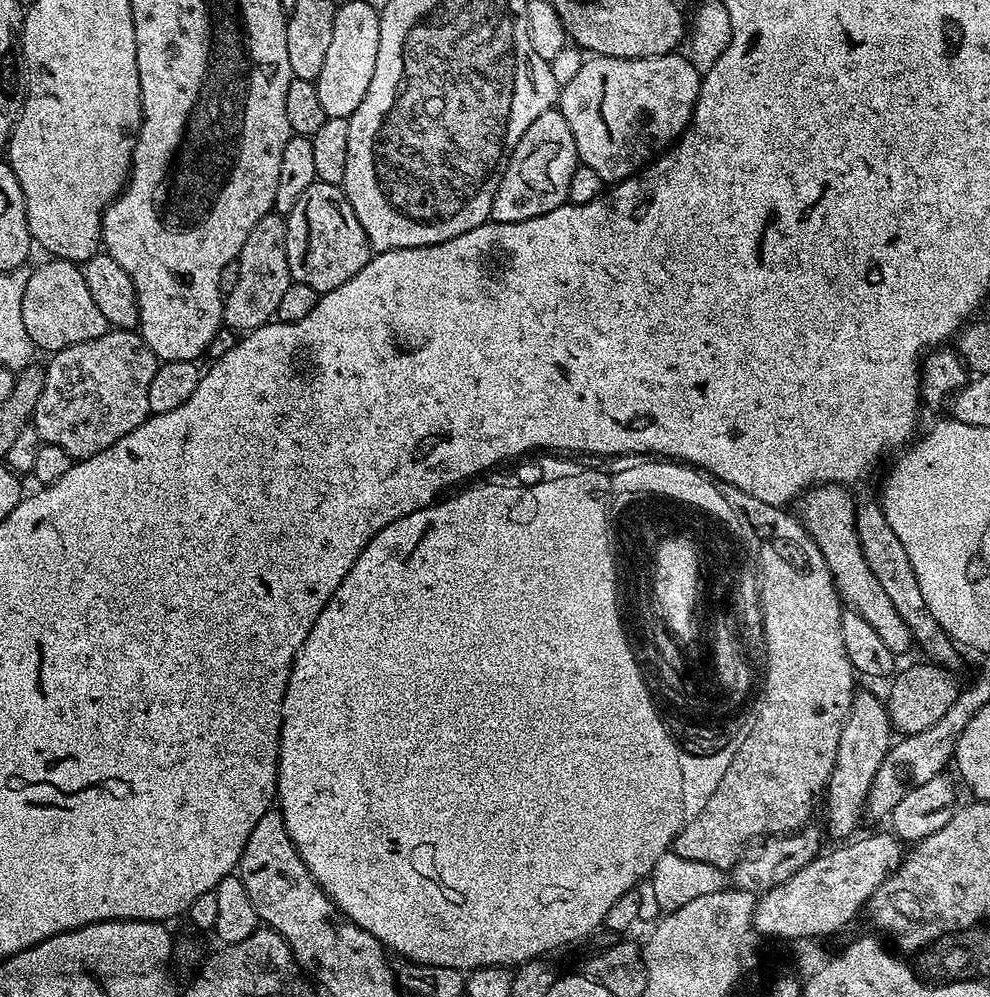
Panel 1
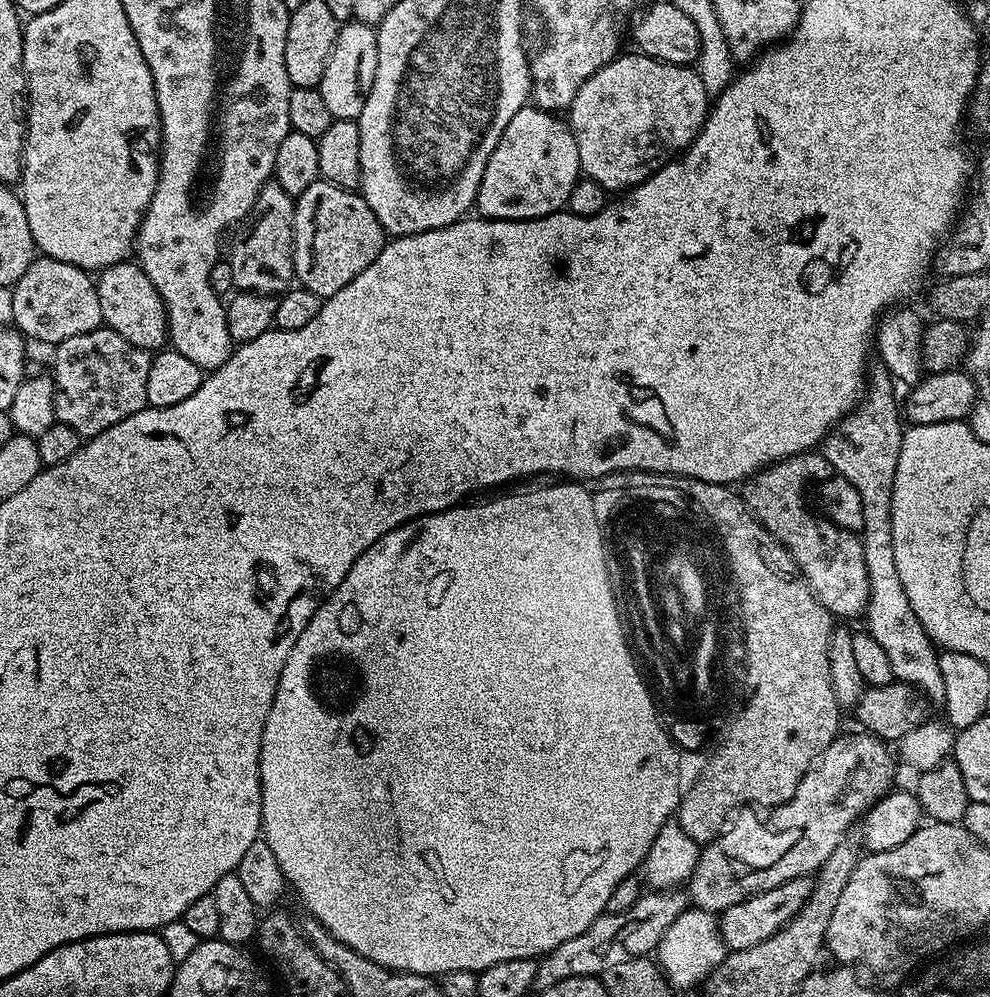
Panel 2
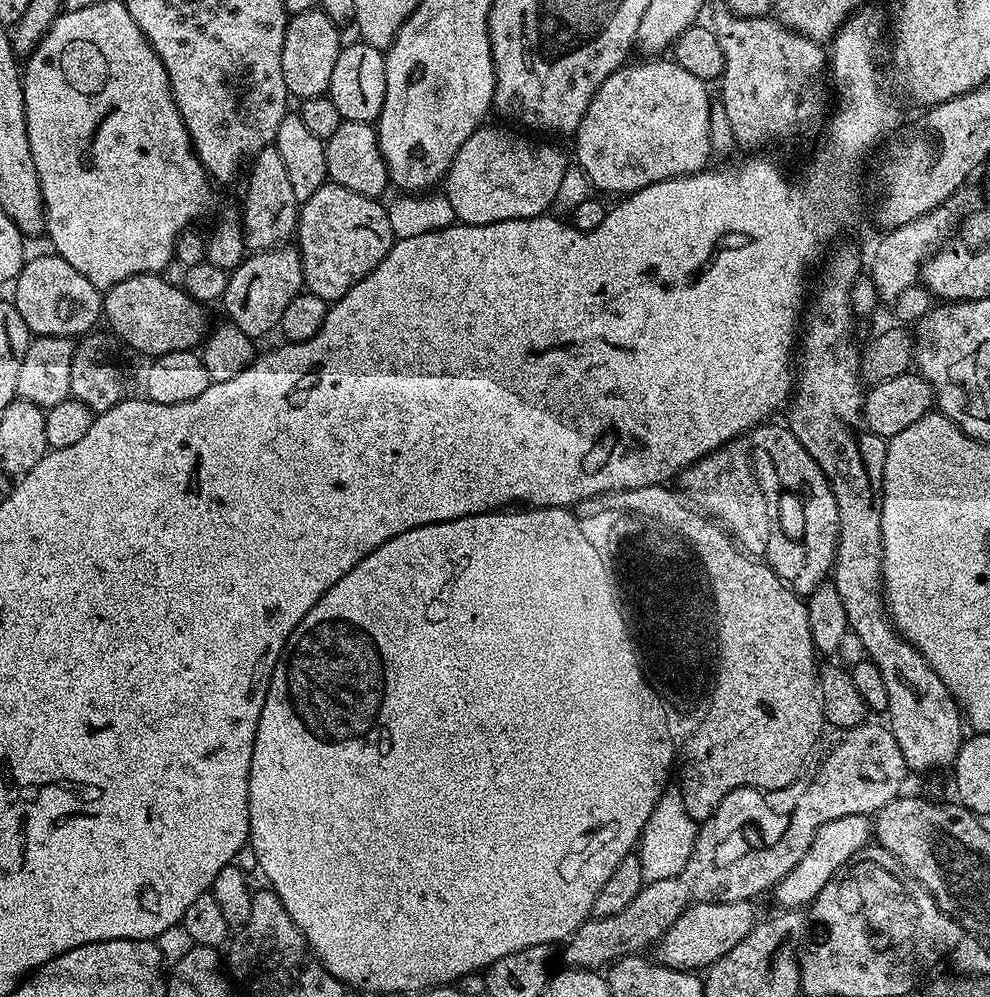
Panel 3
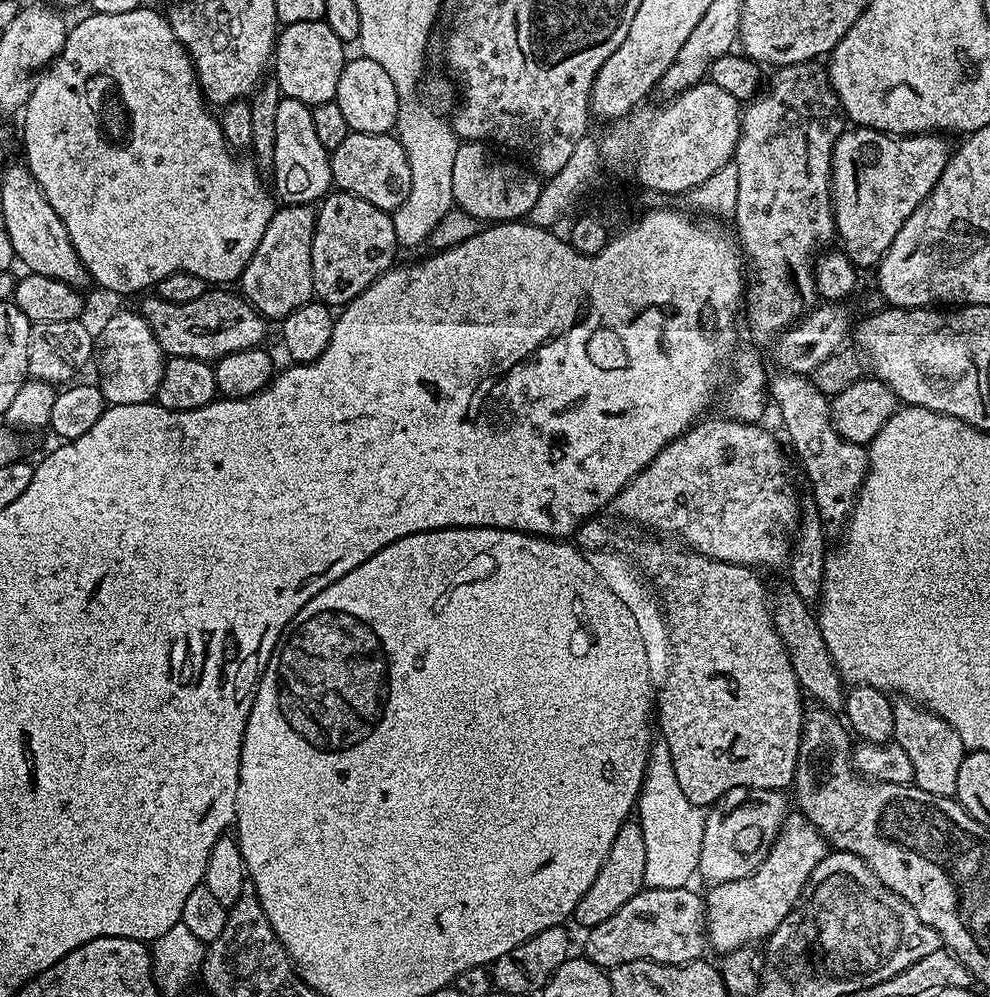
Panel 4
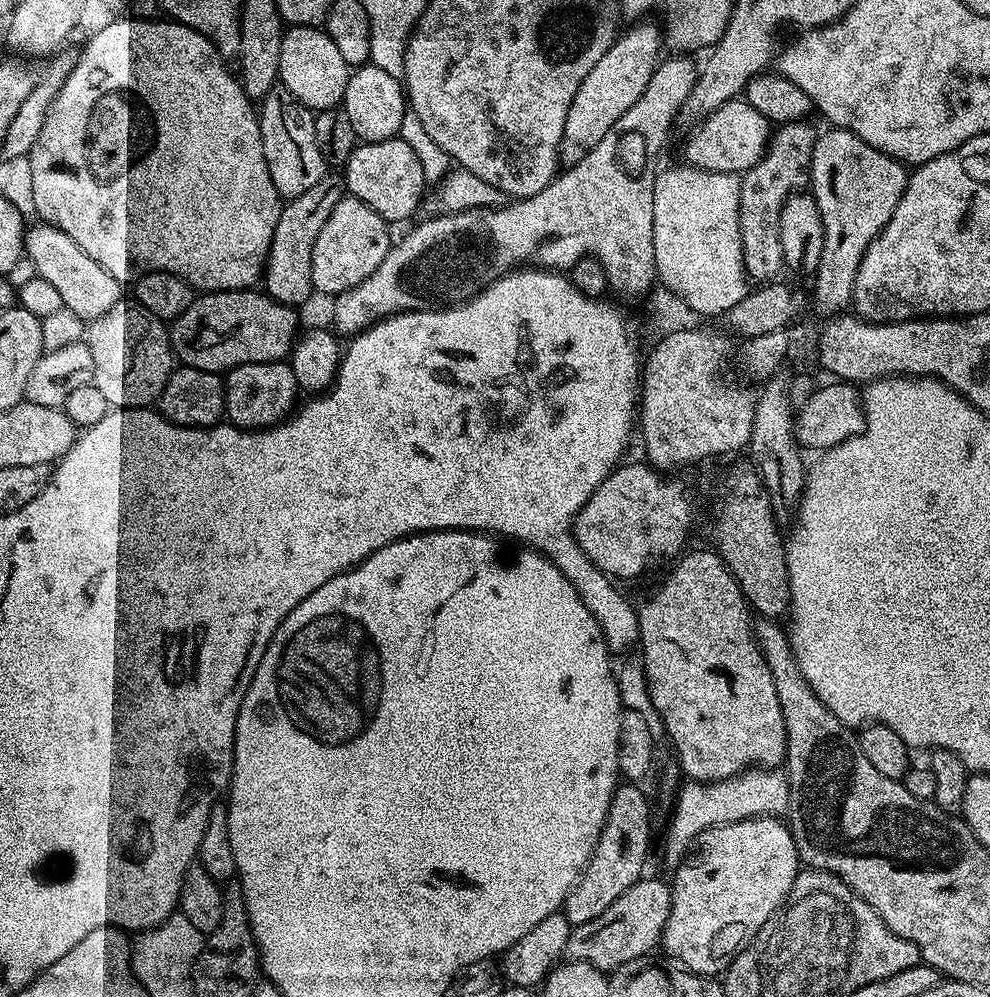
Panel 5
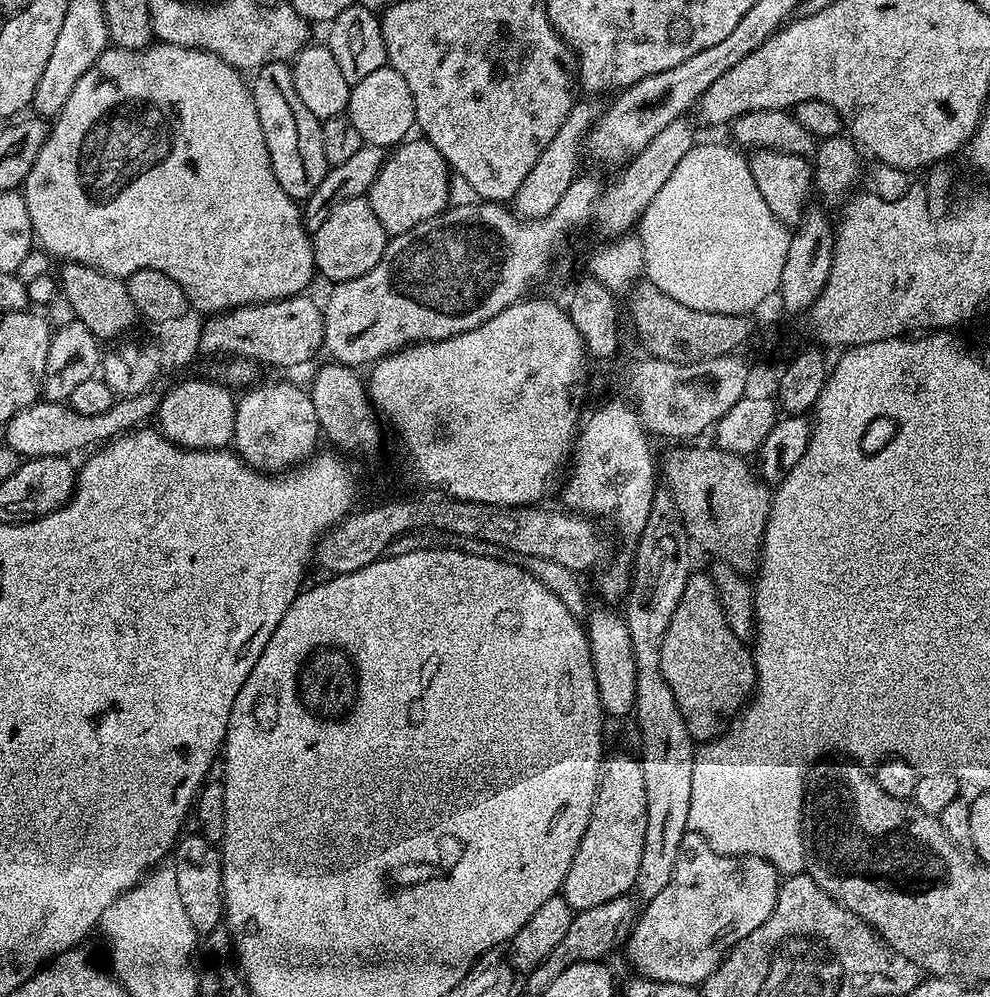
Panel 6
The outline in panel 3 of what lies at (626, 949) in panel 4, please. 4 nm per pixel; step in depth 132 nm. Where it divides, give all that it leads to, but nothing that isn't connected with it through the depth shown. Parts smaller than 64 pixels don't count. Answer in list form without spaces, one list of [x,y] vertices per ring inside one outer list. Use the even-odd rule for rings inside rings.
[[[750,900],[718,902],[717,904],[695,904],[684,911],[674,926],[655,945],[655,959],[668,968],[681,970],[704,970],[718,962],[722,954],[730,954],[752,927],[758,923],[757,905]]]

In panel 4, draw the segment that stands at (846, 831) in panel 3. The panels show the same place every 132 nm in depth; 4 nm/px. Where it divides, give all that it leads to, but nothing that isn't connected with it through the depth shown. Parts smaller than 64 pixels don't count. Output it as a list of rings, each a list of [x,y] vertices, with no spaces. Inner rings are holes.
[[[799,810],[789,811],[780,833],[764,860],[751,876],[734,882],[711,885],[706,892],[708,918],[708,943],[720,954],[727,954],[755,945],[755,940],[767,941],[777,926],[801,903],[804,889],[808,887],[814,866],[828,855],[829,845],[820,837],[820,831]]]

